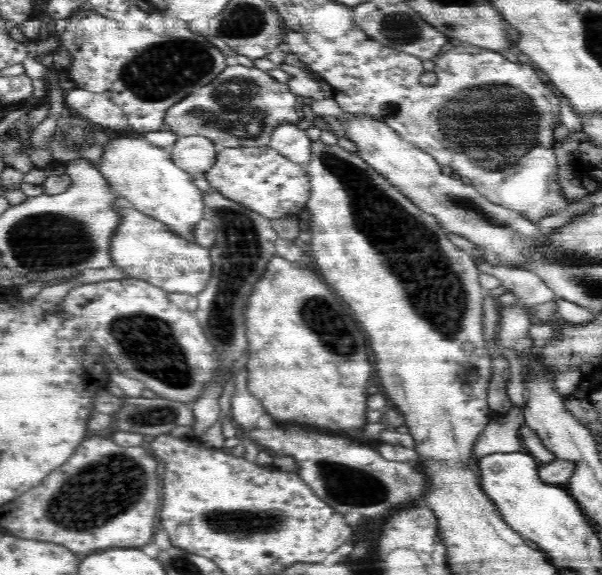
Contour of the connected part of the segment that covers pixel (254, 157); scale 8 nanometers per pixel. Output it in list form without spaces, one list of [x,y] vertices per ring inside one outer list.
[[[269,145],[223,148],[215,156],[214,165],[204,175],[211,189],[223,198],[270,219],[286,219],[300,215],[306,210],[311,192],[306,166],[289,159]]]

